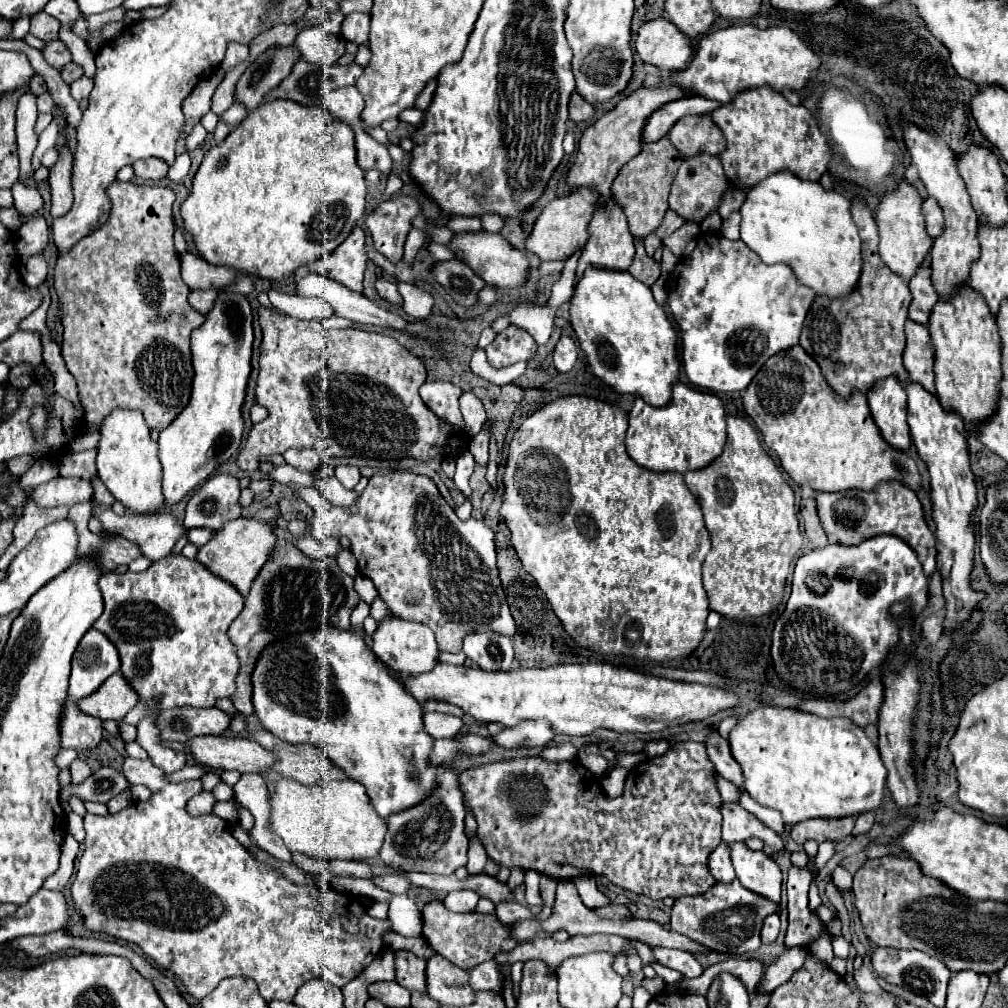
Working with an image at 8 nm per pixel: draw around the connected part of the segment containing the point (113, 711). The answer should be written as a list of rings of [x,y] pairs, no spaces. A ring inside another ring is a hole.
[[[121,669],[115,671],[93,695],[79,699],[77,707],[93,717],[99,719],[113,719],[121,721],[139,701],[139,695],[129,685],[129,681],[123,679]]]

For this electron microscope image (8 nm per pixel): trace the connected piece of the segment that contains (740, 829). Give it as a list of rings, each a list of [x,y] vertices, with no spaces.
[[[721,803],[719,807],[723,815],[723,841],[745,841],[749,837],[759,837],[765,841],[765,853],[779,853],[783,849],[781,837],[763,825],[755,815],[745,811],[737,803]]]

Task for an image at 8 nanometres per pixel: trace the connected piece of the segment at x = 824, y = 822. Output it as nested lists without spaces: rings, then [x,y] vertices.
[[[855,817],[843,819],[809,819],[791,827],[791,837],[795,843],[803,845],[807,839],[815,839],[817,843],[829,841],[831,835],[841,835],[841,827],[853,827]]]

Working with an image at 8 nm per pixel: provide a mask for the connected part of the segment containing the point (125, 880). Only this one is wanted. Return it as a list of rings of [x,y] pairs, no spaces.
[[[127,757],[123,763],[123,773],[131,783],[143,783],[149,785],[151,789],[151,799],[145,803],[133,803],[129,807],[115,813],[115,815],[107,815],[107,817],[97,817],[97,815],[85,815],[85,851],[79,859],[79,867],[75,873],[75,881],[71,885],[71,897],[75,901],[75,907],[81,911],[81,915],[85,917],[85,925],[91,931],[103,931],[107,935],[113,935],[117,939],[123,941],[131,941],[137,943],[149,957],[153,957],[163,969],[173,971],[187,987],[187,991],[195,997],[195,999],[203,999],[203,995],[211,993],[223,979],[233,977],[233,975],[243,975],[243,977],[251,977],[255,979],[255,983],[259,985],[259,993],[263,999],[271,1001],[271,999],[281,999],[281,1001],[293,1001],[297,989],[311,981],[311,979],[327,979],[337,987],[343,987],[345,983],[349,983],[353,977],[357,977],[379,953],[381,949],[381,937],[385,931],[391,929],[389,919],[379,921],[367,915],[367,909],[361,905],[359,899],[353,899],[347,893],[337,893],[335,889],[327,889],[327,887],[319,887],[319,885],[295,885],[291,883],[285,873],[281,869],[269,867],[261,861],[257,861],[233,835],[231,829],[225,821],[213,813],[205,816],[193,817],[187,813],[185,809],[185,783],[199,783],[199,781],[183,781],[183,783],[169,783],[165,781],[165,773],[153,765],[151,759],[145,761],[137,761]]]

